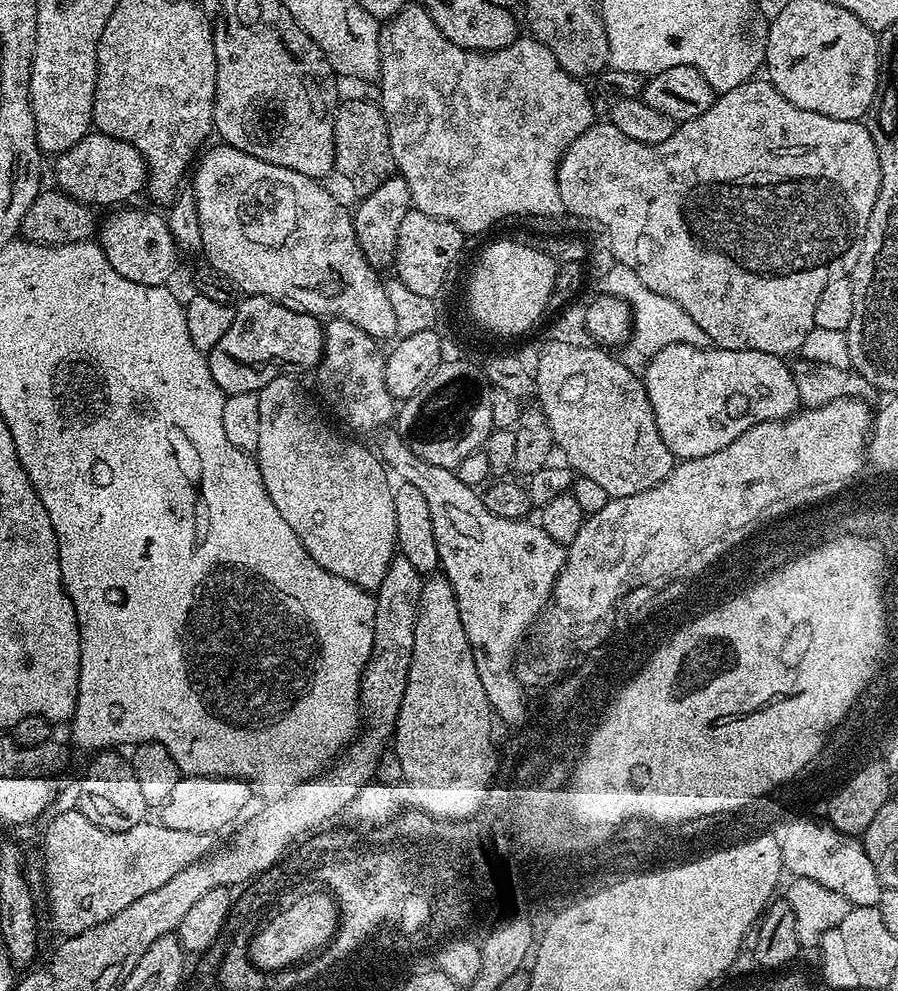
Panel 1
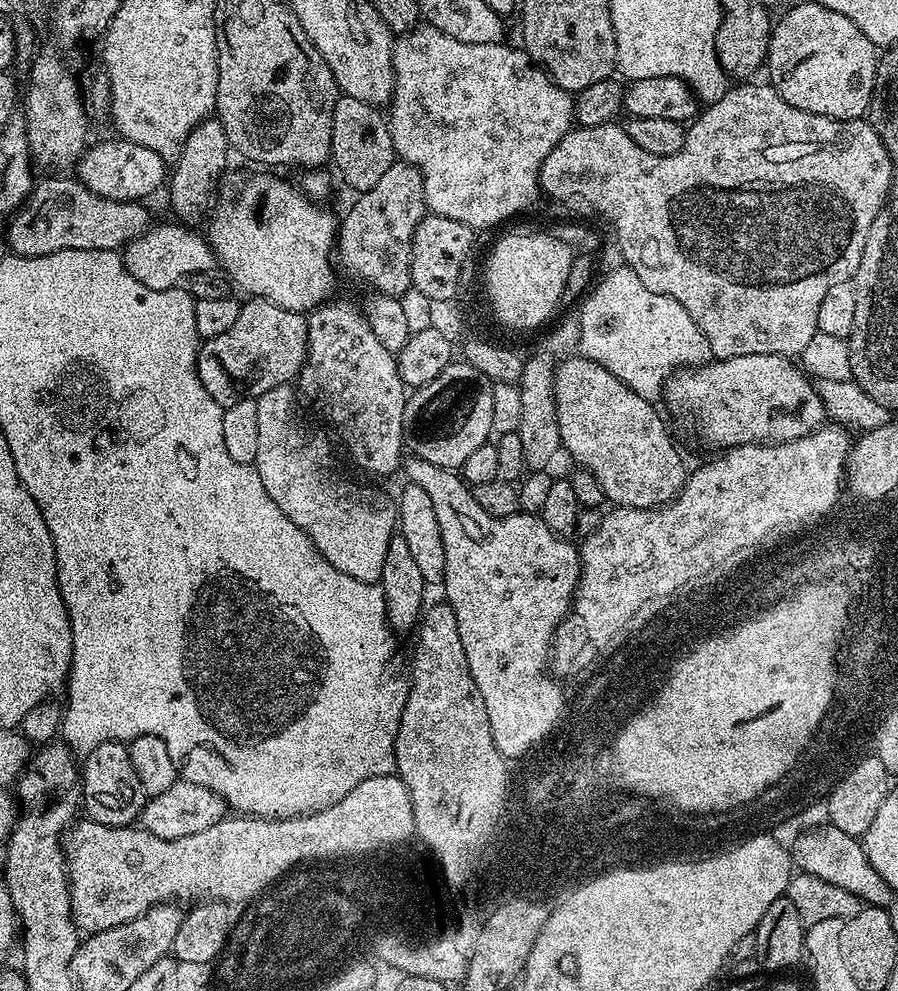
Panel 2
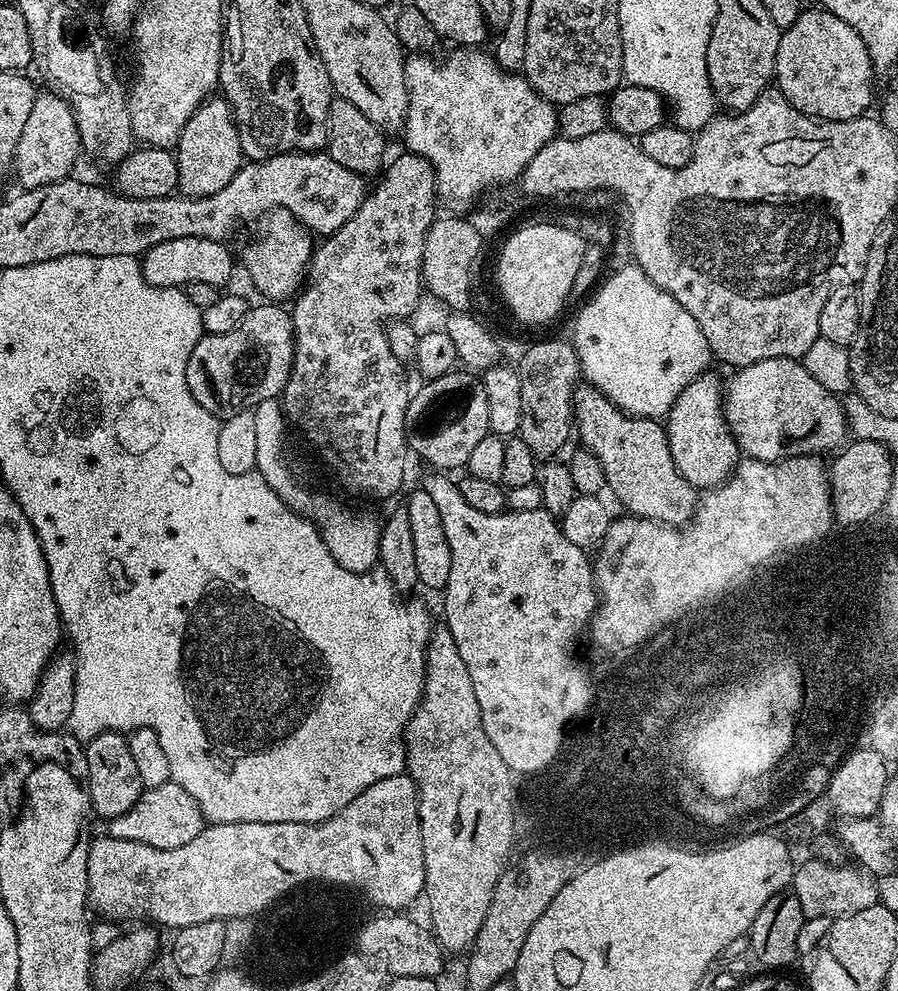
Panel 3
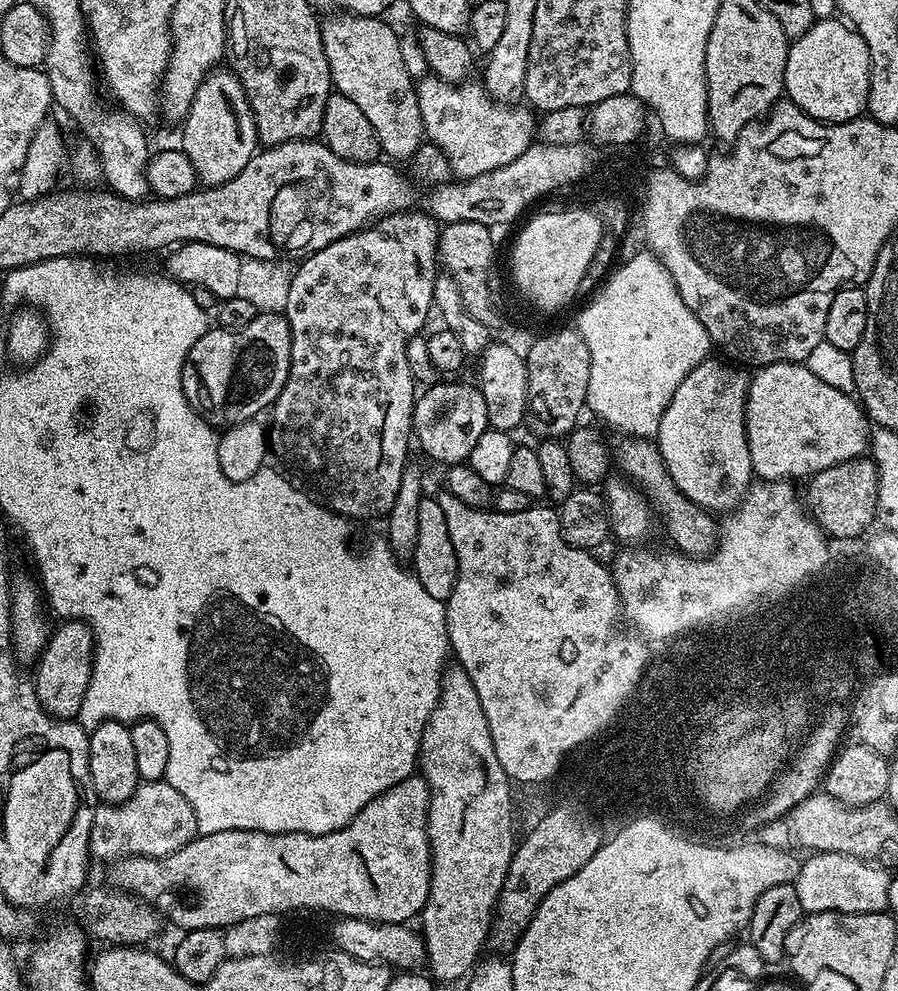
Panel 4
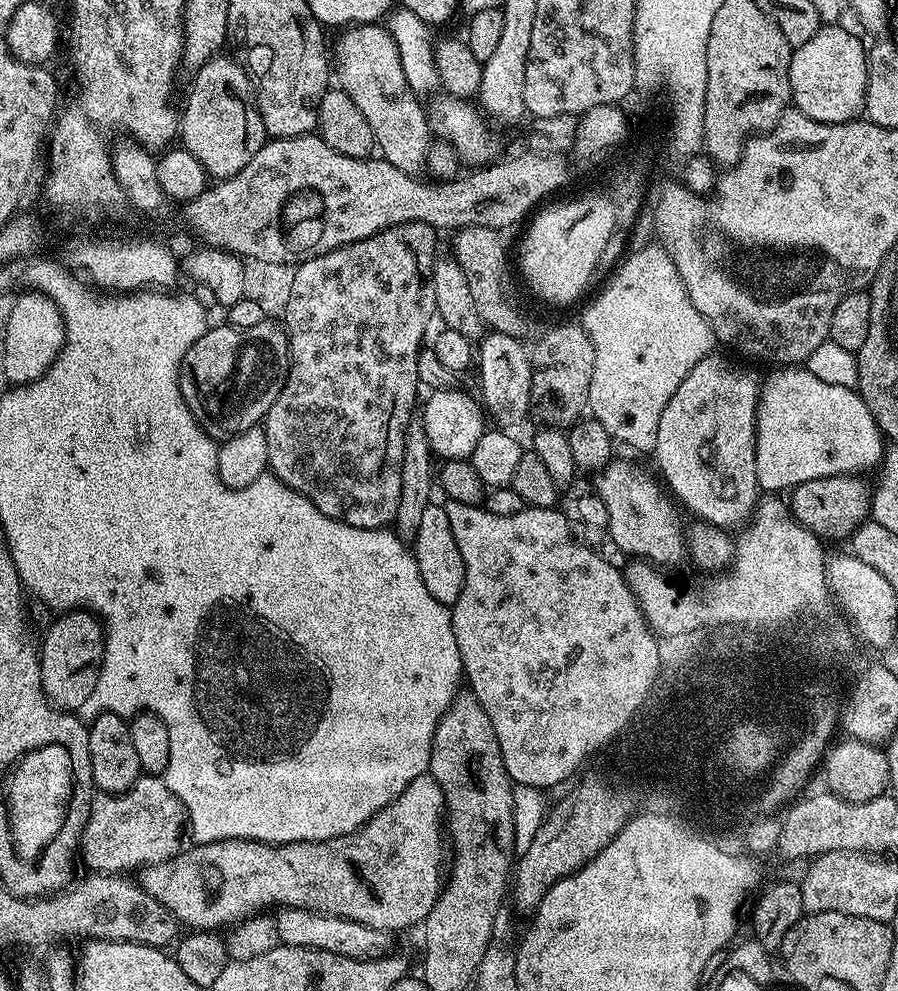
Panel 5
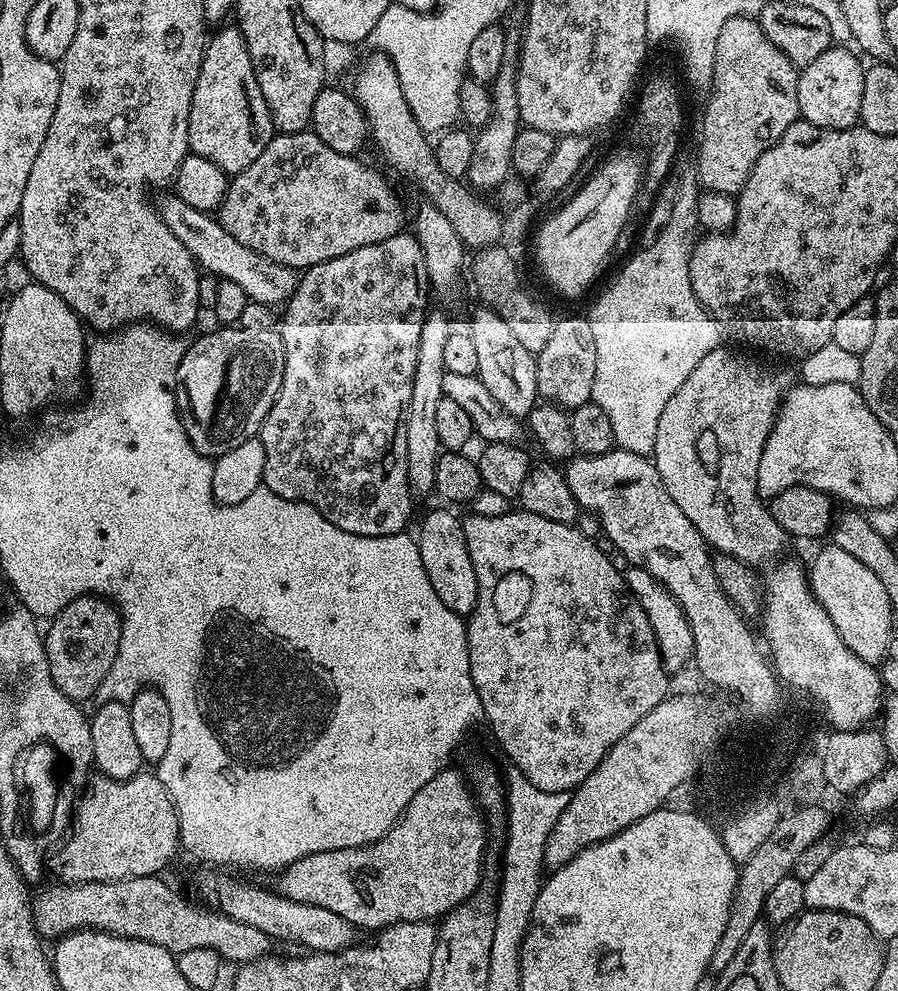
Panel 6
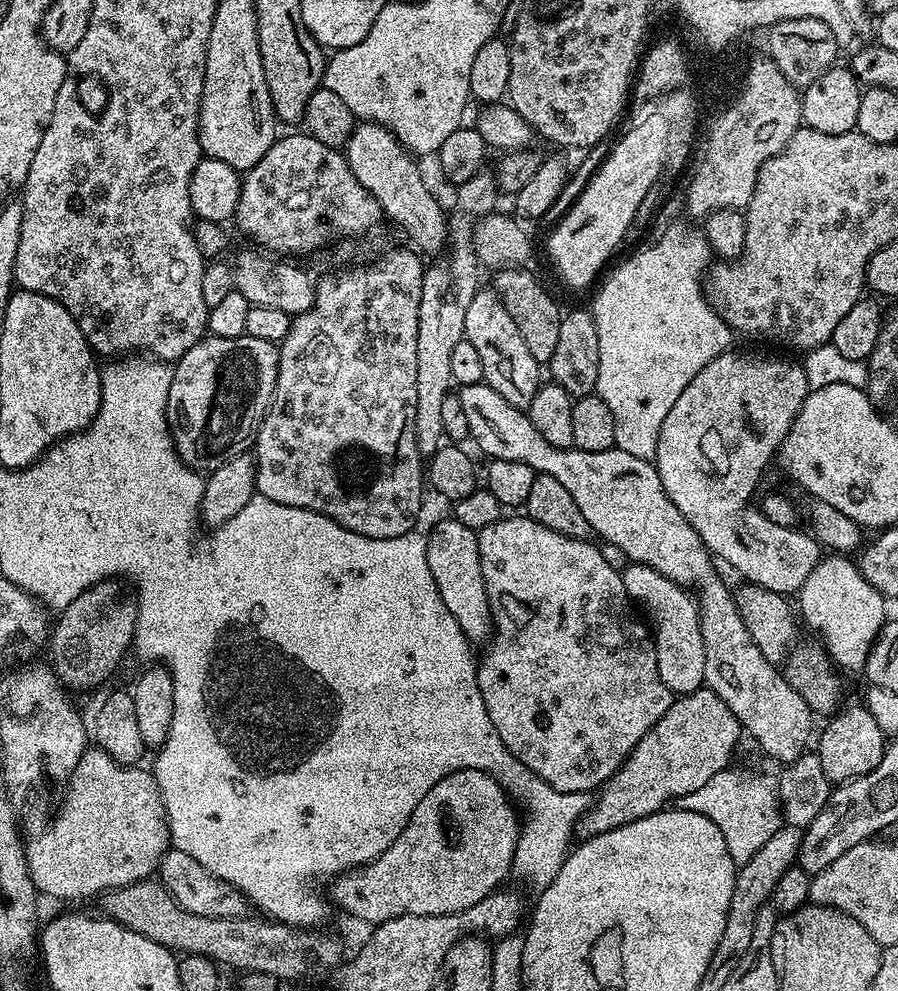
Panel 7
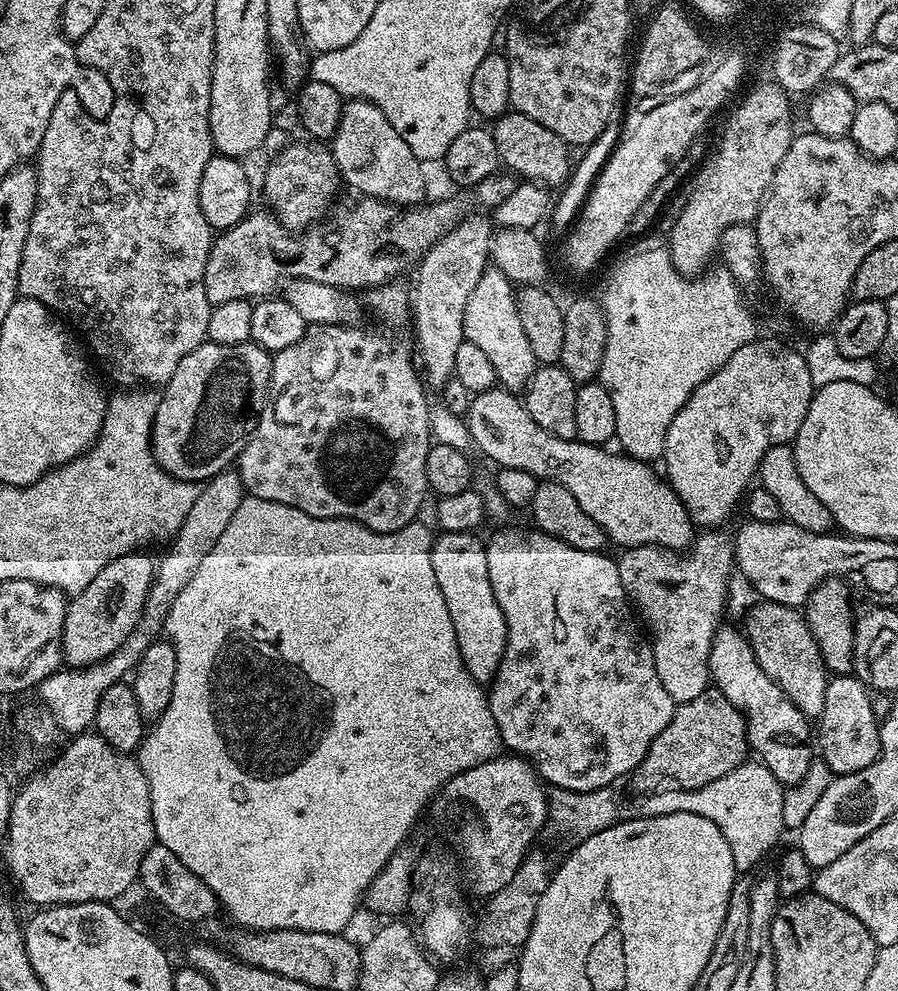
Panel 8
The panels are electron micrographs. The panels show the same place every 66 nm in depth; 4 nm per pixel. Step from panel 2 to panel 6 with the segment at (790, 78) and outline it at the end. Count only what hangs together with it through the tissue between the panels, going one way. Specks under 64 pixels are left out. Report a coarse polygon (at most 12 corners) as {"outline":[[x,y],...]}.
{"outline":[[833,46],[796,77],[800,115],[857,127],[866,68]]}

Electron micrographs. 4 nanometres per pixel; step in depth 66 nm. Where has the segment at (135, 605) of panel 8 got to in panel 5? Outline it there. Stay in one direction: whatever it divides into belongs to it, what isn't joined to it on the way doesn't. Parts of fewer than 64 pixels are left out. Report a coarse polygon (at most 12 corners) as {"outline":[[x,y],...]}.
{"outline":[[68,610],[38,644],[42,686],[61,710],[90,698],[106,628]]}

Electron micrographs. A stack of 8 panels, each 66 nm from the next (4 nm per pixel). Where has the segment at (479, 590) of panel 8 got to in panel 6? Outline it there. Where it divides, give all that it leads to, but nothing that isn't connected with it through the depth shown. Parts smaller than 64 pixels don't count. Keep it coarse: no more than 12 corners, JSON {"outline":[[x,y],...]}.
{"outline":[[424,516],[418,543],[434,594],[467,617],[474,562],[461,517]]}

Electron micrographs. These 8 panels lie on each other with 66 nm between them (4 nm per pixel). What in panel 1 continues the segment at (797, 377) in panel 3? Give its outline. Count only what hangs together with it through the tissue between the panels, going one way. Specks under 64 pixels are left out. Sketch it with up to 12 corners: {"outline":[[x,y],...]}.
{"outline":[[666,346],[642,379],[677,461],[801,407],[789,361]]}

